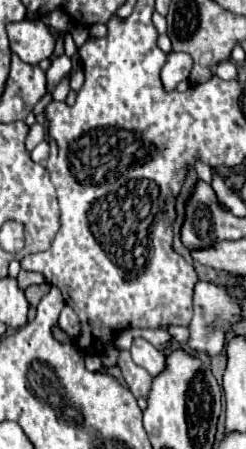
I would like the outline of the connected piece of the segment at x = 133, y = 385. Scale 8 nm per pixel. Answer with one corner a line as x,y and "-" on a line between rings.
119,349
119,369
131,389
131,393
135,397
143,397
147,399
149,391
151,391
151,383
153,383
153,377
149,375
149,371
145,371
143,367
135,365
133,359
131,359
131,353
129,351
121,351

